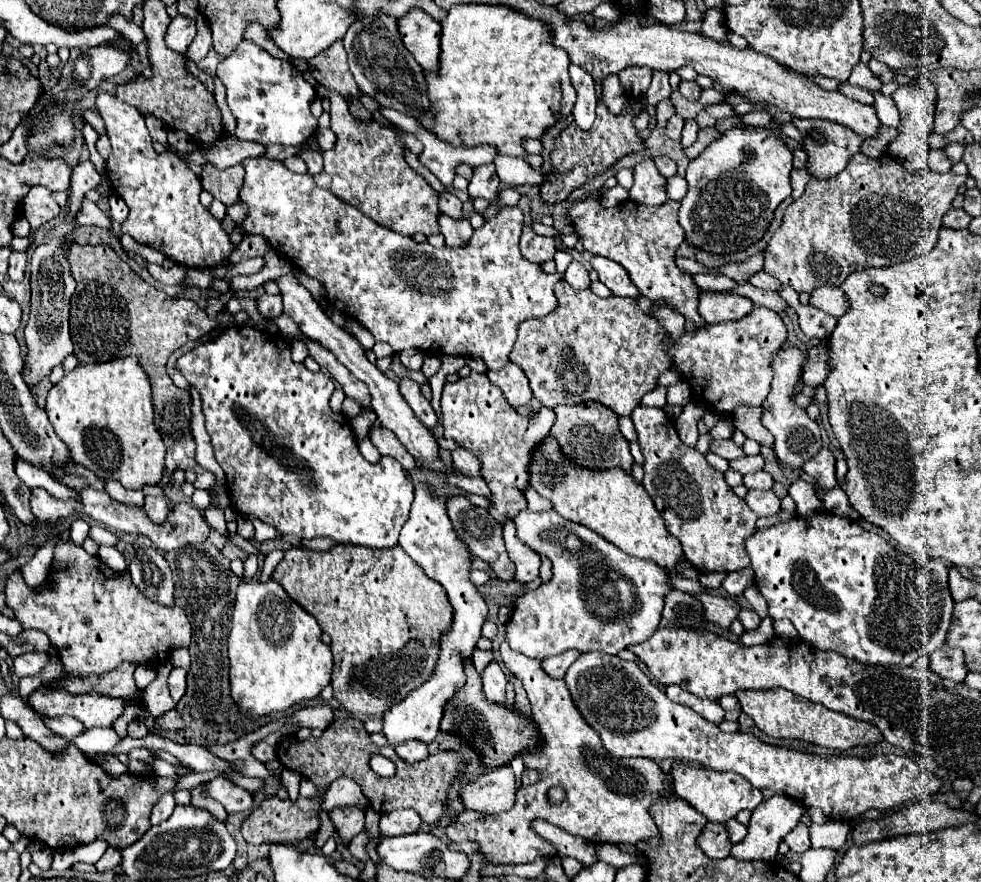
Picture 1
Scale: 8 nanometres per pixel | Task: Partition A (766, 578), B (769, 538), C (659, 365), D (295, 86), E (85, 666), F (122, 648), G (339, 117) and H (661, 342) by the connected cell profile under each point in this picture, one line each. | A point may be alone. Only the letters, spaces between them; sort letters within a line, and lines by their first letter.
A B
C H
D
E F
G

